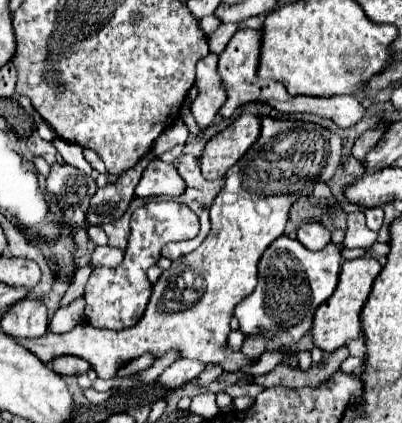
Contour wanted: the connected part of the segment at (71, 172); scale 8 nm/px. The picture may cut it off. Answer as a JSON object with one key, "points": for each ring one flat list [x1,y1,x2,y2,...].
{"points":[[54,164,46,178,46,190,54,194,58,208,64,214,64,224,72,230,86,228,88,202,98,190,92,176,86,176,70,164]]}

